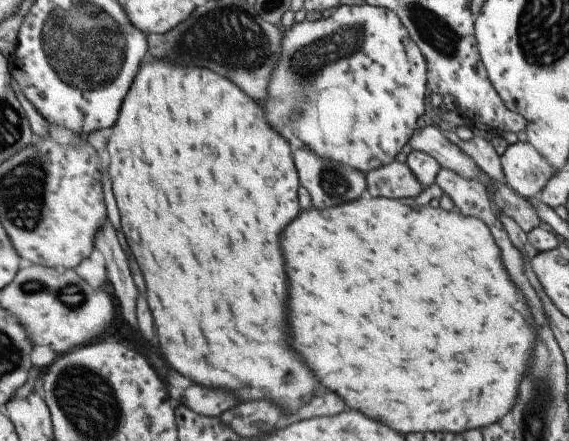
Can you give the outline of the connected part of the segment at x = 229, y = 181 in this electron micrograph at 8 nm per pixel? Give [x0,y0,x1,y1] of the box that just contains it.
[107,61,315,409]

